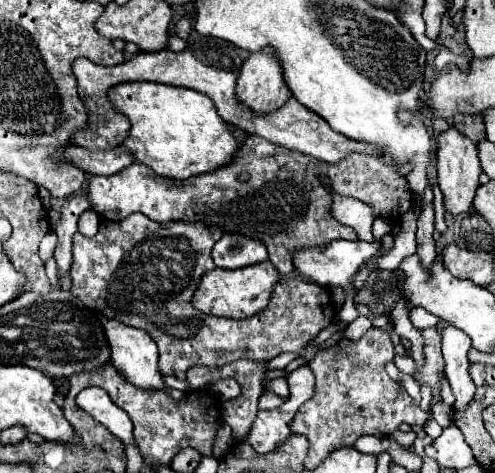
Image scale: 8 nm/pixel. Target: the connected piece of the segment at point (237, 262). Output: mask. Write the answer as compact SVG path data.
M226 233L212 249L212 259L216 267L222 269L240 269L246 265L262 263L268 259L266 247L250 237L238 233Z

